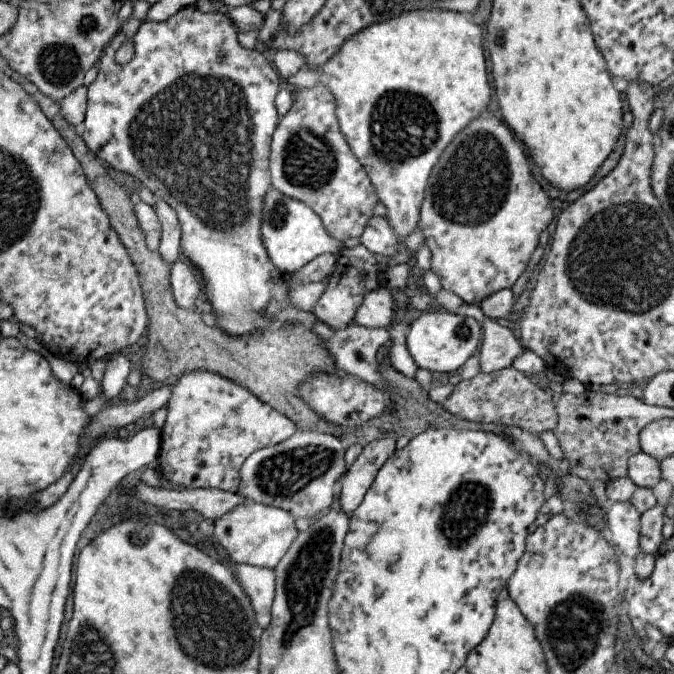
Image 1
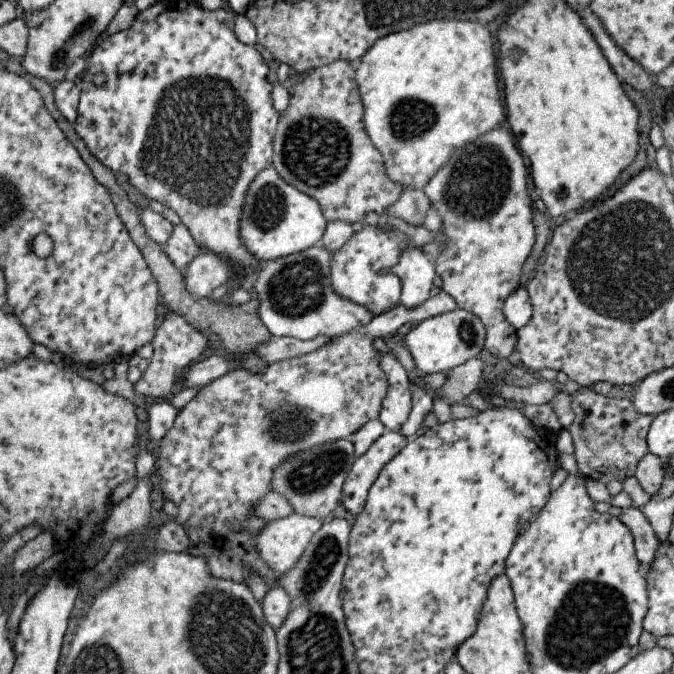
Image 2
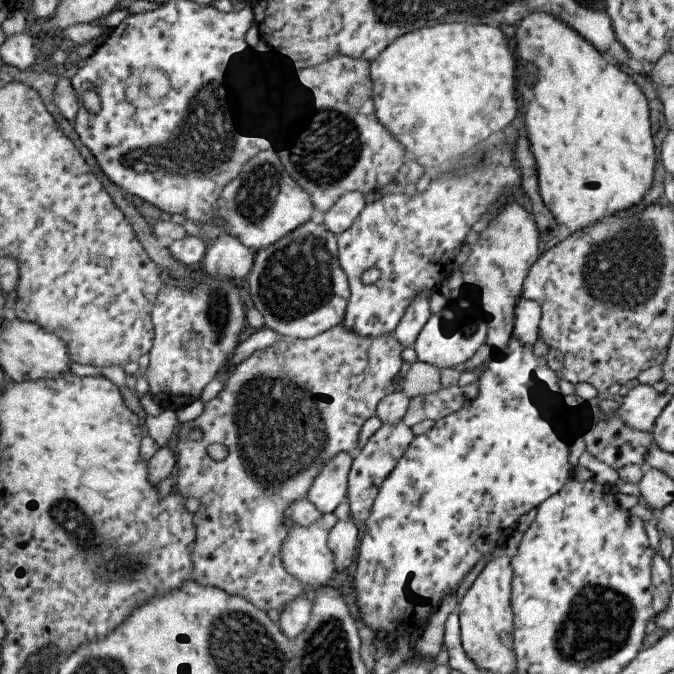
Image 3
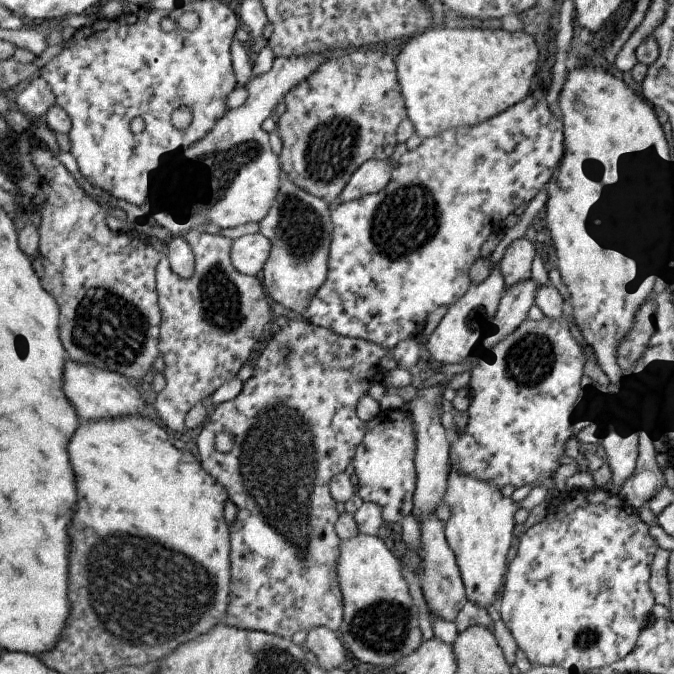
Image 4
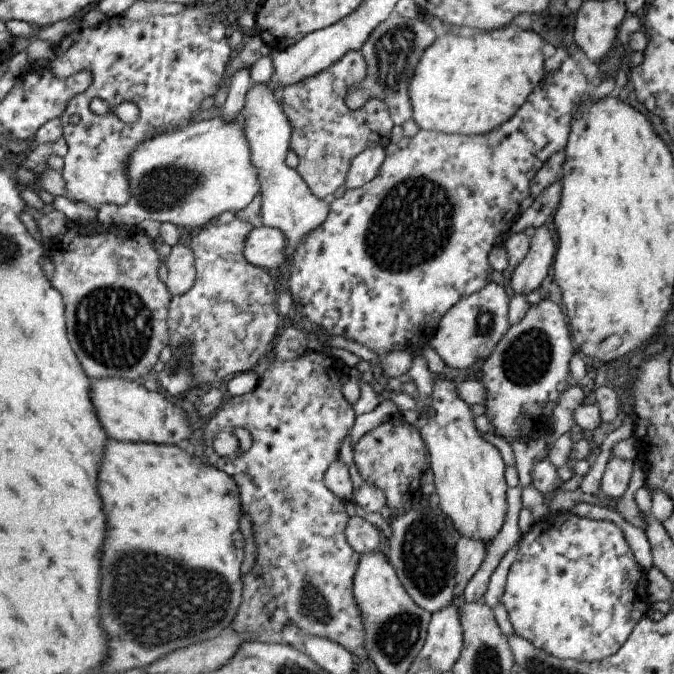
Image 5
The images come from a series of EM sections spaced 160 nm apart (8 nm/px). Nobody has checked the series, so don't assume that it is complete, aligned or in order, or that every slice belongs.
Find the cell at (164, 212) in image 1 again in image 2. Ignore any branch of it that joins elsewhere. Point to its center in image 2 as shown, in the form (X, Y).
(182, 248)

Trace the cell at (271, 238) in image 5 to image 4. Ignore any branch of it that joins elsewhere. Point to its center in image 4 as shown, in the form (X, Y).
(252, 252)

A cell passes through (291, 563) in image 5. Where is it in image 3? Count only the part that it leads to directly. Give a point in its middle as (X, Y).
(286, 411)

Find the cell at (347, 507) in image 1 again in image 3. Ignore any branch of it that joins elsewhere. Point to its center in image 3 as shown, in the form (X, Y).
(383, 451)

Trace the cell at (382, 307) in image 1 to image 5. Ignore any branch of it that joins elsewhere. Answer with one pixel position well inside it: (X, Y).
(288, 203)

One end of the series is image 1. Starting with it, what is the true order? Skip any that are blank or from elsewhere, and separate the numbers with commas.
1, 2, 3, 4, 5

